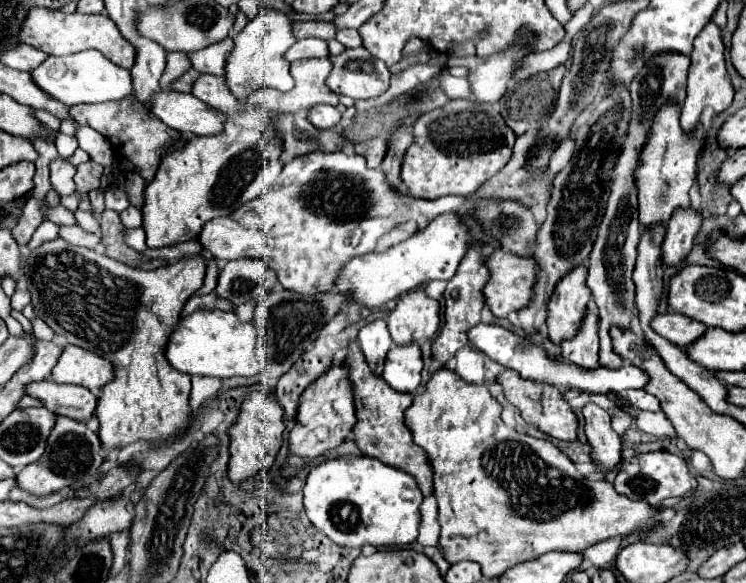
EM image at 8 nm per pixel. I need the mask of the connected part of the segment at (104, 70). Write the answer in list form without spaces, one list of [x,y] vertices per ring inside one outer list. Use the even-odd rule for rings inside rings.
[[[87,49],[67,57],[49,57],[47,63],[43,63],[43,67],[37,67],[35,71],[31,71],[31,77],[35,77],[35,85],[41,91],[47,91],[51,99],[63,105],[119,101],[133,91],[129,71],[111,63],[95,49]]]

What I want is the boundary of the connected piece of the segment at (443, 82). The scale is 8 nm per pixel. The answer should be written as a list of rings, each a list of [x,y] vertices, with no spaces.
[[[439,73],[439,75],[435,75],[435,79],[439,81],[439,87],[443,89],[443,93],[447,93],[449,99],[467,99],[469,97],[467,79],[453,77],[449,73]]]

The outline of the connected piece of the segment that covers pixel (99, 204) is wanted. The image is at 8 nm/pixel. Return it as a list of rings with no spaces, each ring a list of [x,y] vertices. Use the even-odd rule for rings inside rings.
[[[101,189],[91,191],[91,193],[89,193],[89,201],[91,201],[93,209],[95,209],[95,217],[99,219],[99,217],[101,217],[101,211],[105,209],[105,205],[103,205],[103,191],[101,191]]]

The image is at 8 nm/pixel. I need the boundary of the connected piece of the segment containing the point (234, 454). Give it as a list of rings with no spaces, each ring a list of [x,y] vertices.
[[[263,387],[261,391],[253,391],[245,397],[243,405],[241,405],[241,413],[239,419],[235,423],[235,427],[229,429],[229,437],[231,437],[231,459],[229,459],[229,479],[235,485],[241,485],[243,481],[257,477],[263,469],[269,469],[275,459],[277,453],[281,449],[283,443],[283,409],[269,397],[269,389]]]

